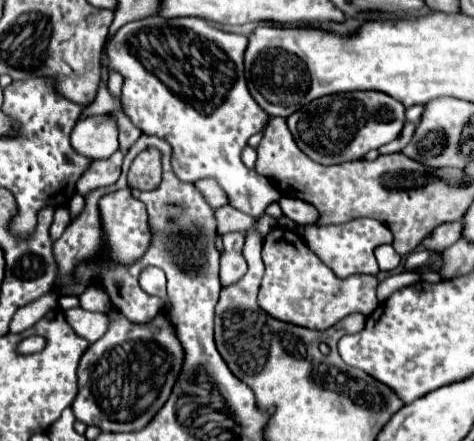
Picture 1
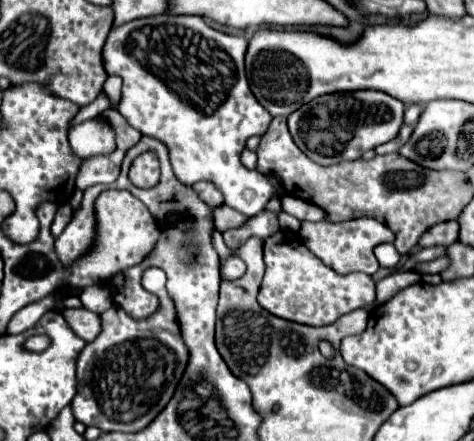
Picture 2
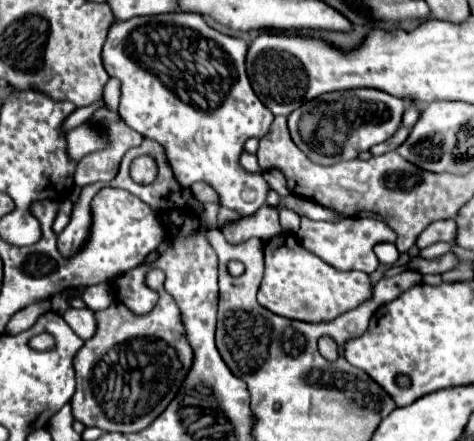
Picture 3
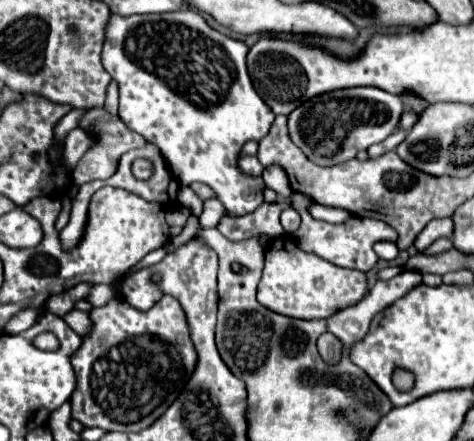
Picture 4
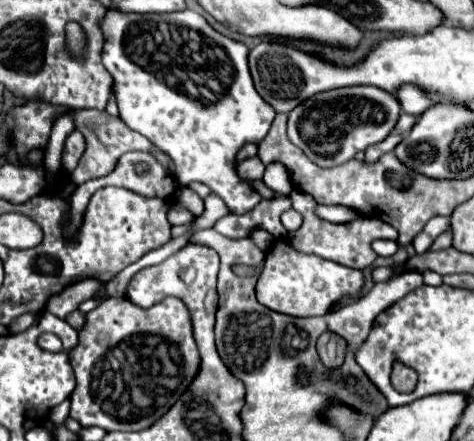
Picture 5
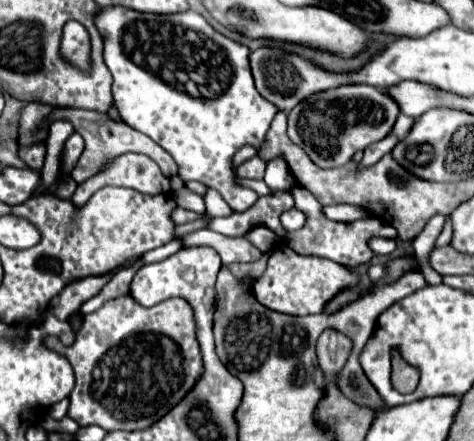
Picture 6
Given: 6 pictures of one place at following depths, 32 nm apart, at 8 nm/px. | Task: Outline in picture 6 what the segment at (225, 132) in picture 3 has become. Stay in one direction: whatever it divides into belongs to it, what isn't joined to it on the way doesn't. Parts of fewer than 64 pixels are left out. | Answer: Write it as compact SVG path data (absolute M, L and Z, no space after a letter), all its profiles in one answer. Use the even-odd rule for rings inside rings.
M108 6L100 8L94 16L94 24L104 38L104 62L114 76L112 92L120 118L128 126L156 140L156 144L160 144L176 160L180 168L178 176L184 182L198 180L210 188L216 188L234 212L244 212L250 208L258 200L258 194L250 188L234 184L232 156L242 146L264 144L266 132L278 108L256 90L248 62L248 48L216 32L200 14L192 10L184 14L144 14L124 6ZM188 78L192 78L192 94L184 88Z

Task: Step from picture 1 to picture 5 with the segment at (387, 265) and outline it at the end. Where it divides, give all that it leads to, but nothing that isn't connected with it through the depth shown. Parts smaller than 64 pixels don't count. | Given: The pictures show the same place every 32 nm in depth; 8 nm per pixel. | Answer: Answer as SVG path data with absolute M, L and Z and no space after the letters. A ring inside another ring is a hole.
M374 240L372 242L372 250L378 256L392 256L396 252L396 248L398 248L398 244L392 240Z

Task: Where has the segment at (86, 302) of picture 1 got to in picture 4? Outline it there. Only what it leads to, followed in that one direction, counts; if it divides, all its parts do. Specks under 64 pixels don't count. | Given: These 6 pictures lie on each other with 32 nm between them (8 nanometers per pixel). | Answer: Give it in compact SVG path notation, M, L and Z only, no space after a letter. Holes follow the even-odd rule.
M98 284L98 286L92 288L92 292L90 292L90 296L88 296L88 302L92 302L92 306L98 308L98 306L106 304L110 298L114 298L114 294L112 294L112 290L108 288L108 284Z

